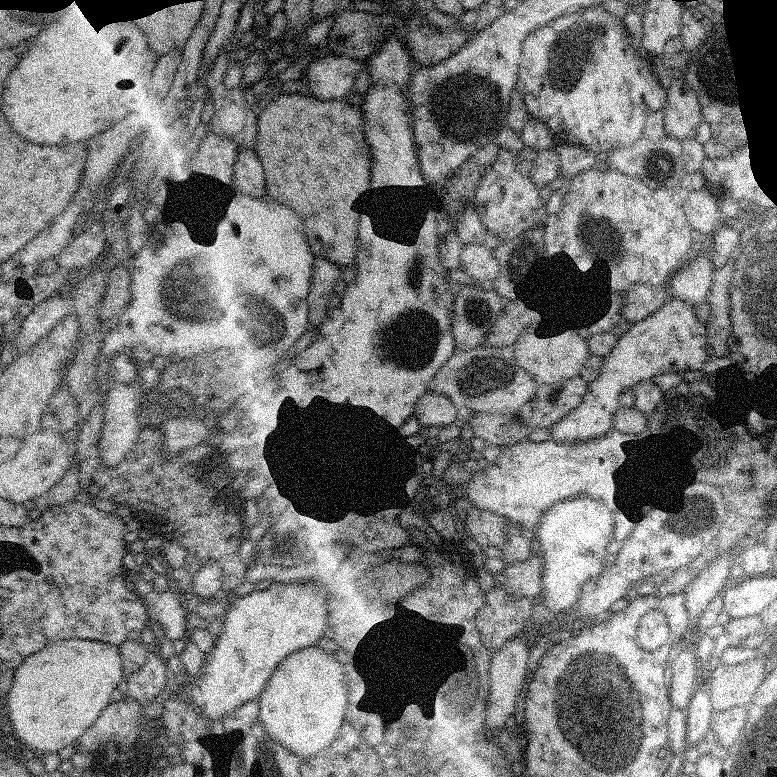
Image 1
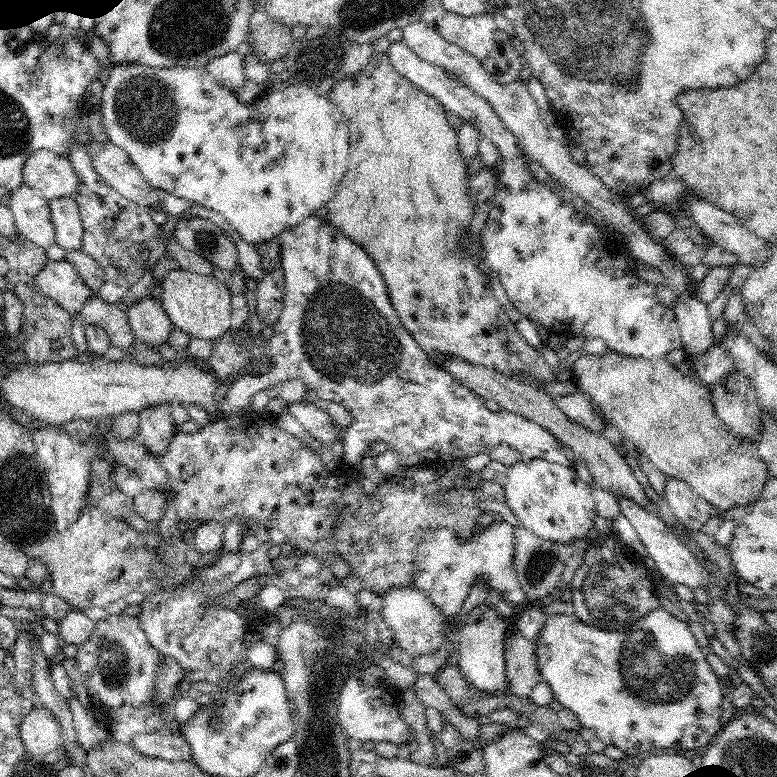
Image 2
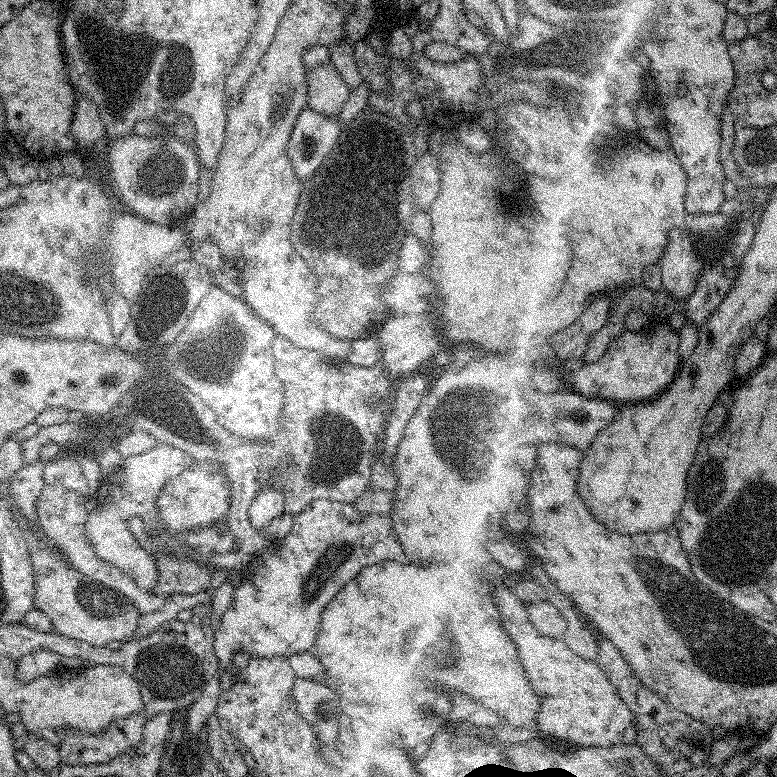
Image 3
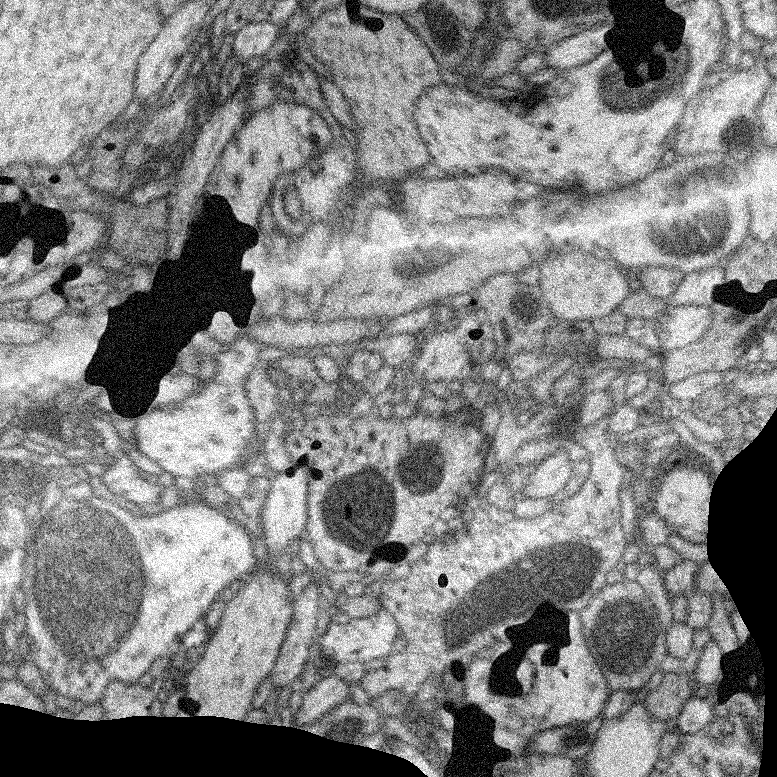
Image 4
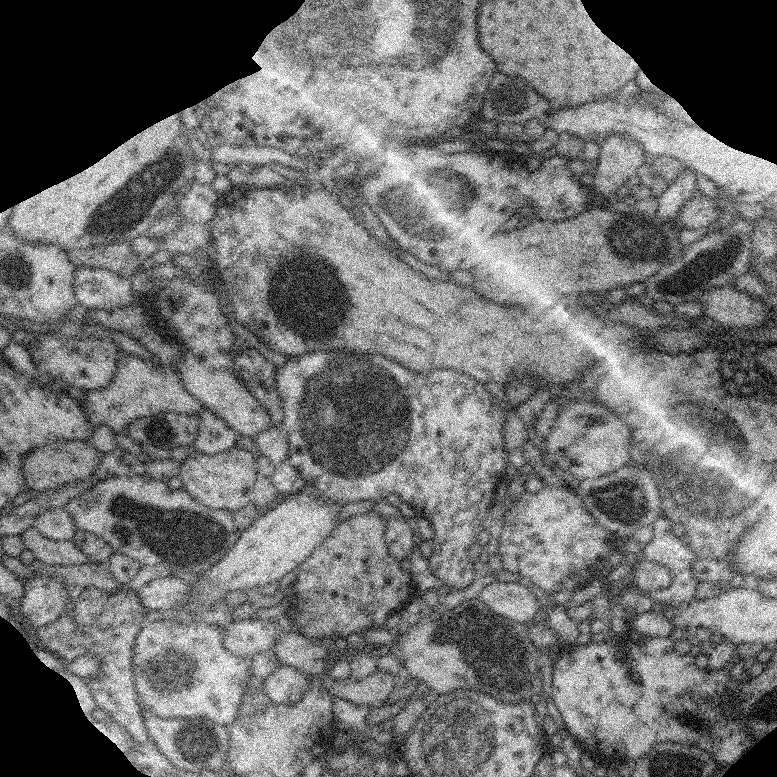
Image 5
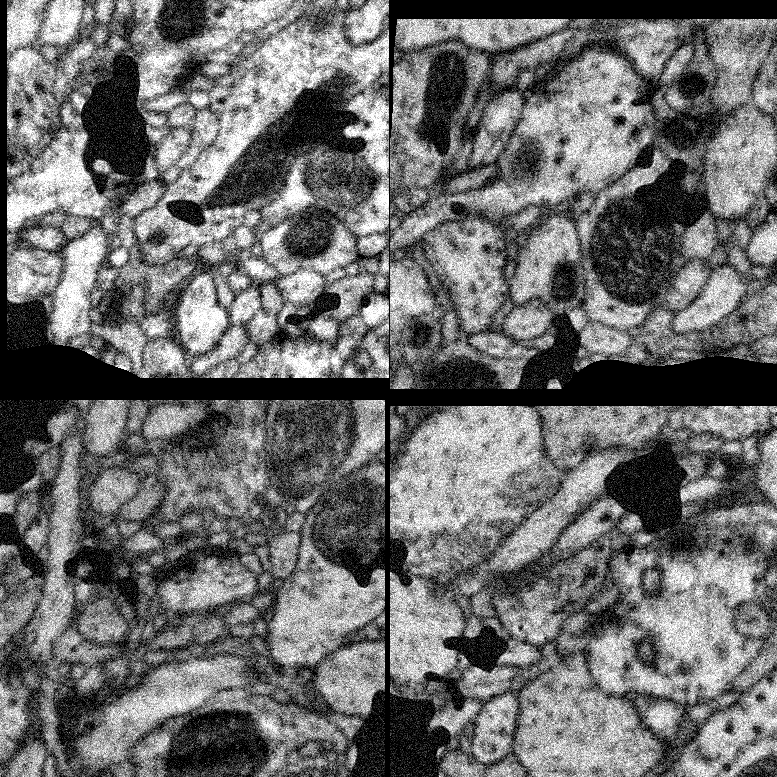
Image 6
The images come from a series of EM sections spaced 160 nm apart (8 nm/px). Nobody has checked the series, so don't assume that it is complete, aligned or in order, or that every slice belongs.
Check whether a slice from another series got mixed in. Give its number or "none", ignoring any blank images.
3

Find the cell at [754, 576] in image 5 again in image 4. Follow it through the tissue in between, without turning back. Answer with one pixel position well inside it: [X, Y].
[107, 590]

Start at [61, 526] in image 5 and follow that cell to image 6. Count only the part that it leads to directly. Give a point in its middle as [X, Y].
[599, 339]

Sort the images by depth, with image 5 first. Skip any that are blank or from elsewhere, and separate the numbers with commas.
5, 2, 4, 6, 1

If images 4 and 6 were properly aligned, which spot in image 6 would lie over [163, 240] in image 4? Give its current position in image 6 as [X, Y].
[774, 477]

